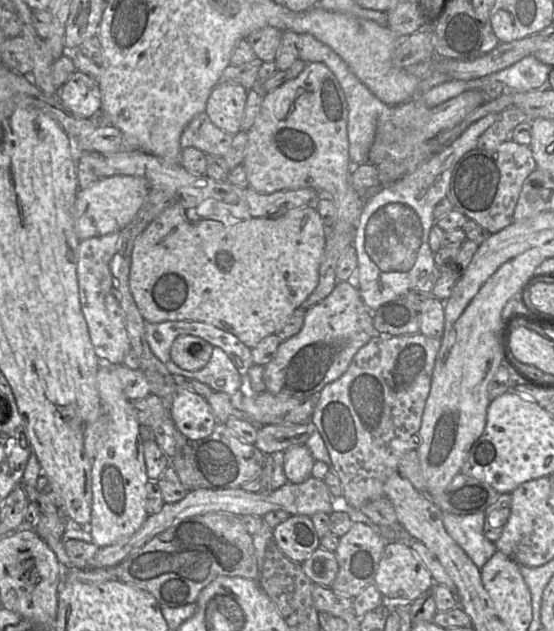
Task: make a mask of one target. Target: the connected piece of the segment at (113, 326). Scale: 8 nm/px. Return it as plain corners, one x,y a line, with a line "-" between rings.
119,232
80,240
78,246
77,279
81,310
87,322
91,342
101,361
116,365
123,362
131,349
123,311
112,293
110,261
119,251

